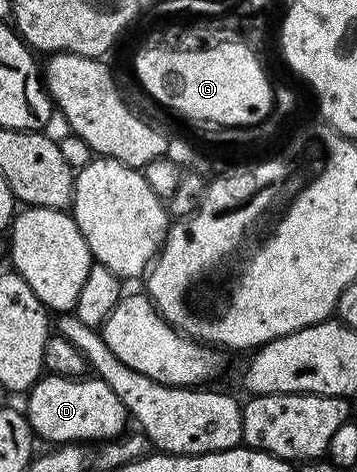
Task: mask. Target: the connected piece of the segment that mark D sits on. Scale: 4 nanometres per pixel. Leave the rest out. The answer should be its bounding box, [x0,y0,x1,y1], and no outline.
[26,373,130,444]

